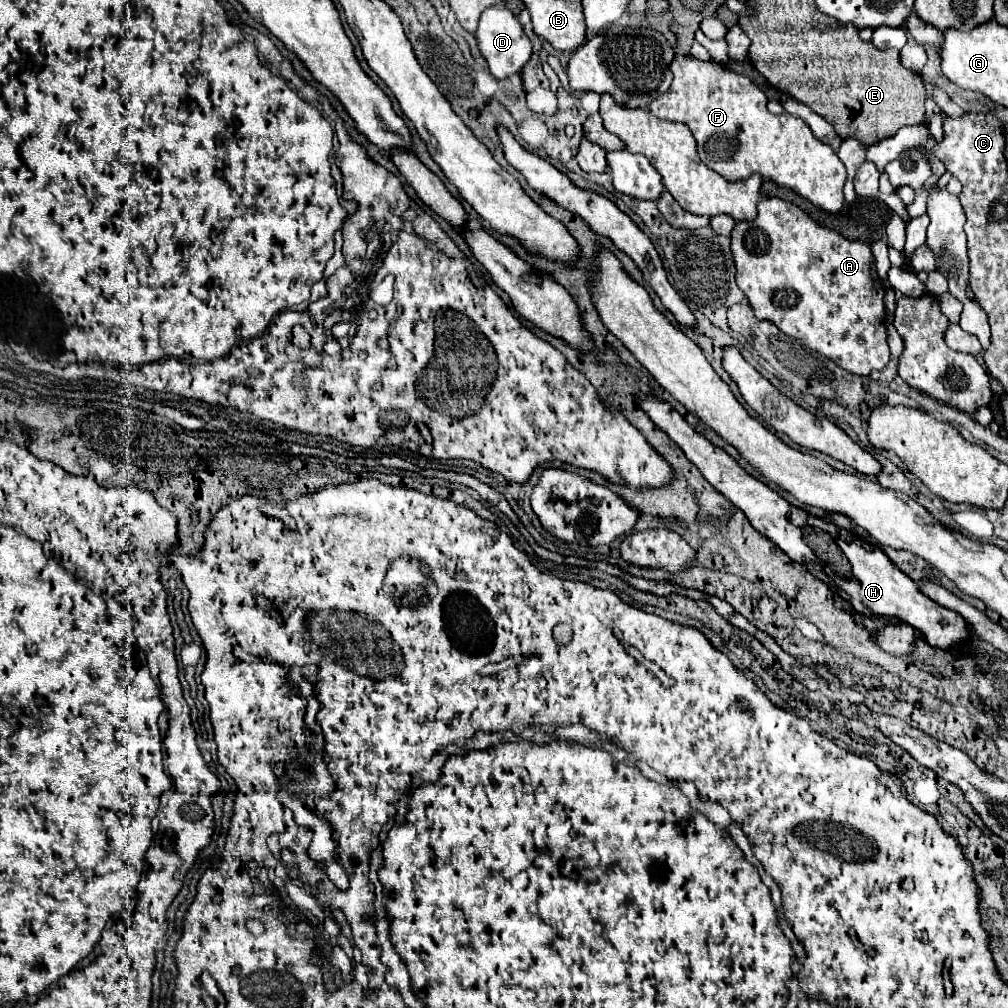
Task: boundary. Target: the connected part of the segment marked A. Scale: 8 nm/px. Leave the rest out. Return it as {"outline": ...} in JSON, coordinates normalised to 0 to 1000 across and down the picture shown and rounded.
{"outline":[[[754,196],[750,218],[730,220],[726,228],[726,252],[730,258],[730,280],[752,315],[768,319],[778,331],[792,335],[798,343],[845,371],[861,373],[865,367],[875,367],[881,361],[877,284],[869,272],[867,252],[861,242],[839,238],[835,232],[810,222],[798,208],[784,200]]]}

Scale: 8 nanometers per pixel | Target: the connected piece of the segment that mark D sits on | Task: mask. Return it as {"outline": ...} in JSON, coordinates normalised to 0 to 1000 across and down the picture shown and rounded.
{"outline":[[[486,6],[478,12],[476,24],[474,24],[474,30],[472,30],[472,40],[474,40],[474,48],[476,48],[478,56],[484,62],[486,71],[494,79],[516,71],[528,56],[528,42],[520,34],[518,24],[514,22],[514,18],[502,6]]]}

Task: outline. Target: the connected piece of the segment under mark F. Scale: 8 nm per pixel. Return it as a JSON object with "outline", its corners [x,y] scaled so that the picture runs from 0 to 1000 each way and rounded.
{"outline":[[[671,54],[665,63],[665,69],[669,73],[667,85],[661,93],[653,95],[653,99],[645,103],[645,109],[655,119],[681,123],[690,137],[692,155],[702,167],[706,167],[708,171],[726,181],[740,179],[744,173],[752,171],[758,177],[768,179],[772,185],[786,187],[788,190],[792,190],[817,210],[829,212],[835,206],[837,202],[835,185],[839,181],[839,167],[831,153],[821,143],[813,141],[798,119],[784,115],[780,111],[774,115],[764,113],[760,107],[762,97],[758,95],[758,91],[750,83],[746,83],[740,75],[728,73],[714,62],[698,62],[685,54]]]}

